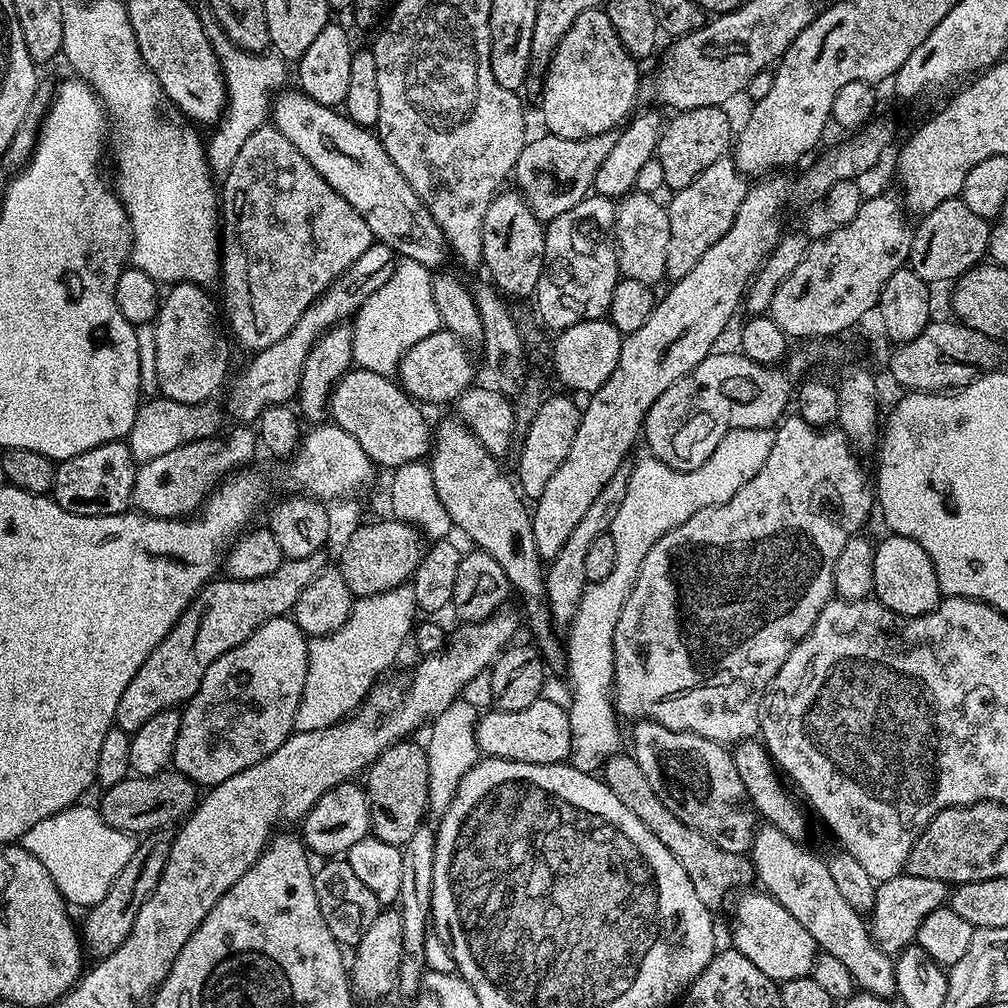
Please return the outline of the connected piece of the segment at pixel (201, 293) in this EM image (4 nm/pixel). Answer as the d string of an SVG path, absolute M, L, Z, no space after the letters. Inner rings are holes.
M185 282L171 285L163 293L159 312L154 321L158 342L156 377L160 387L159 395L163 399L173 400L179 404L202 404L211 401L212 395L220 387L223 389L229 379L229 337L218 315L217 301L216 304L212 301L208 291L207 287ZM224 379L226 379L225 384Z

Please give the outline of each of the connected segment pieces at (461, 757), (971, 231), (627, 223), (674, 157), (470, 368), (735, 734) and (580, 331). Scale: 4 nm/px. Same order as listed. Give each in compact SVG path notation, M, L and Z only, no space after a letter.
M457 698L442 714L431 721L428 732L428 812L433 817L443 816L458 790L458 782L473 768L482 753L476 744L476 722L478 711L465 698Z
M957 198L942 202L934 206L934 210L923 213L921 220L924 221L920 225L917 223L912 233L908 264L929 286L959 280L962 274L988 256L988 243L992 237L989 221L978 218L964 200Z
M633 191L619 201L616 210L614 243L616 261L620 264L621 277L637 279L649 286L656 286L665 279L666 250L670 243L670 218L667 207L656 201L655 195Z
M702 106L698 110L676 112L673 120L661 127L654 158L662 166L664 188L669 193L690 186L690 182L694 182L694 178L698 178L698 174L702 174L706 166L729 155L734 144L734 128L732 132L732 120L724 111L723 107Z
M441 330L430 334L426 338L422 338L422 342L414 342L414 346L410 346L404 352L398 369L398 383L413 400L424 406L427 404L444 404L447 400L449 402L455 401L461 393L473 387L475 381L472 379L476 376L476 368L472 365L468 352L470 352L469 345L458 339L453 332Z
M788 414L779 421L775 433L774 447L766 457L762 470L758 470L758 474L754 474L754 478L750 478L750 482L746 482L746 486L734 494L734 498L718 506L706 506L698 510L686 518L682 526L670 530L658 538L654 546L650 546L650 554L646 554L638 570L638 578L618 614L618 626L614 626L612 702L625 721L653 720L670 730L692 732L695 736L710 738L715 744L725 746L736 746L741 741L753 739L760 731L760 707L769 682L774 674L778 674L778 670L782 670L782 662L790 658L790 650L794 650L794 646L798 646L798 642L810 634L814 622L818 622L818 614L822 614L829 600L833 599L832 579L838 553L852 536L863 529L860 527L868 520L868 511L874 508L874 488L869 473L868 476L864 473L860 465L861 457L839 427L815 428L799 414Z
M587 320L563 329L552 344L552 368L556 376L573 393L591 394L599 390L602 382L610 378L614 366L618 366L618 354L622 350L622 335L611 320Z

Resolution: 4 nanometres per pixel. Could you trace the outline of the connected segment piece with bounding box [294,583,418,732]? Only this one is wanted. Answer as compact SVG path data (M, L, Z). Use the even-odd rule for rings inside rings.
M411 583L382 594L361 596L355 601L342 626L325 636L313 636L308 642L306 686L298 714L294 714L297 732L313 732L339 724L351 717L368 697L368 691L385 675L409 643L418 620L418 609Z

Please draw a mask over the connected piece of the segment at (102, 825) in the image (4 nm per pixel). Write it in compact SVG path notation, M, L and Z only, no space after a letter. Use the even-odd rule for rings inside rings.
M73 806L54 814L50 820L37 822L30 826L22 837L22 846L34 858L46 866L50 878L58 886L69 905L84 904L91 906L97 899L110 890L114 878L130 862L130 854L134 854L137 841L122 830L114 830L100 816L99 811Z

